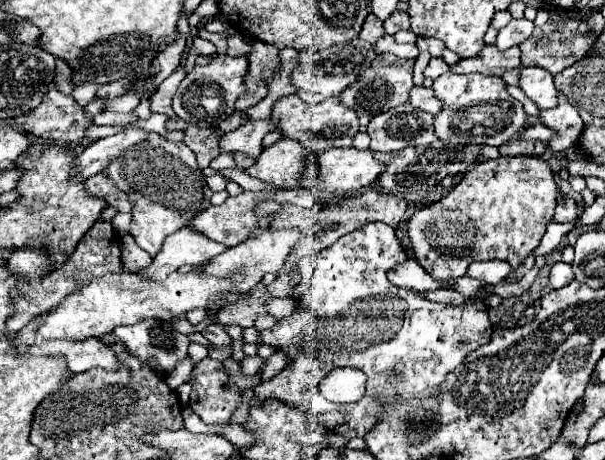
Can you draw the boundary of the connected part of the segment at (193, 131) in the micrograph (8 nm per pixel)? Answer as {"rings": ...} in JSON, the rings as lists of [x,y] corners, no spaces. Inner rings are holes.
{"rings":[[[169,119],[167,129],[179,129],[185,131],[185,145],[197,155],[197,163],[201,169],[209,167],[209,161],[219,155],[219,145],[211,129],[199,129],[183,123],[181,119]]]}

